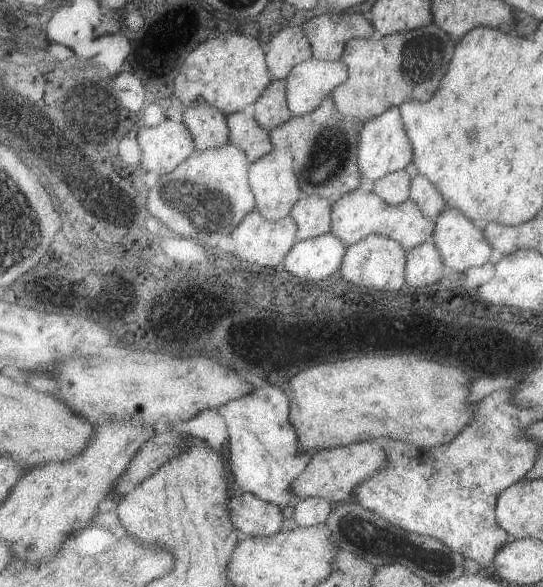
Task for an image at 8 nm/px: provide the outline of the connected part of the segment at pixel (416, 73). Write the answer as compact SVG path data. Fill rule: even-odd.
M436 23L385 36L381 40L352 39L345 46L342 57L349 66L349 80L338 86L331 98L343 116L364 121L378 118L392 107L401 107L411 98L429 102L449 72L456 46L457 39Z

